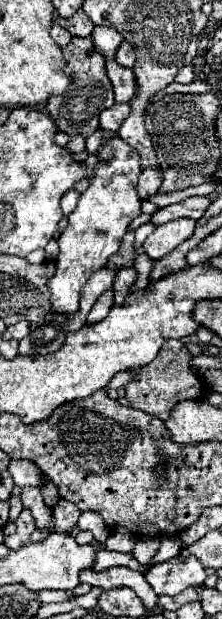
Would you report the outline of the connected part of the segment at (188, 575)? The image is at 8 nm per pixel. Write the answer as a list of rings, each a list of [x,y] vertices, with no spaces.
[[[192,555],[186,559],[174,557],[170,561],[158,563],[146,575],[146,581],[156,591],[156,595],[178,595],[188,587],[202,585],[204,579],[206,571]]]

